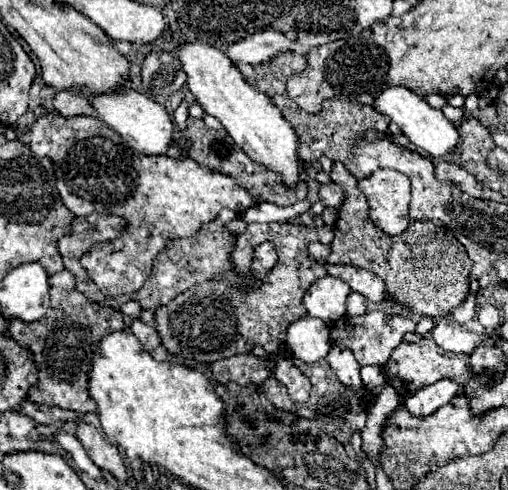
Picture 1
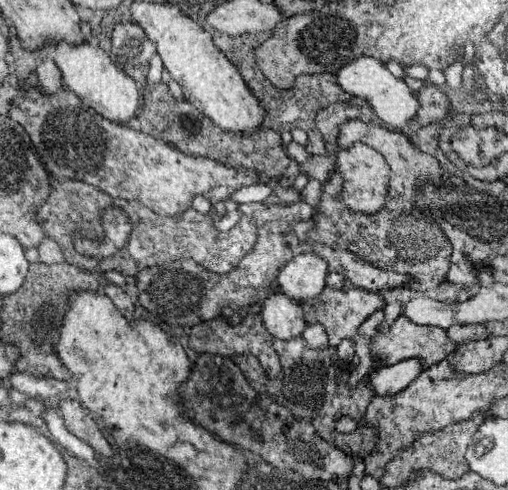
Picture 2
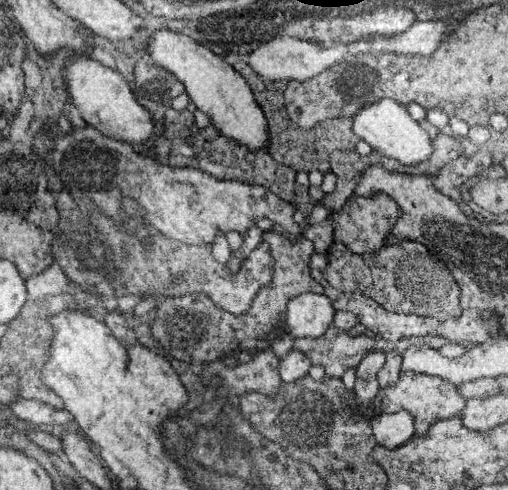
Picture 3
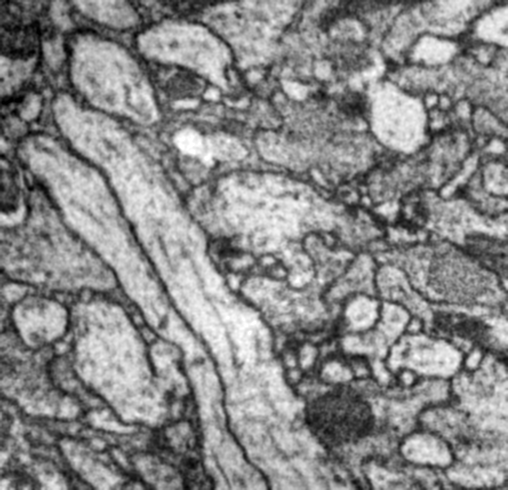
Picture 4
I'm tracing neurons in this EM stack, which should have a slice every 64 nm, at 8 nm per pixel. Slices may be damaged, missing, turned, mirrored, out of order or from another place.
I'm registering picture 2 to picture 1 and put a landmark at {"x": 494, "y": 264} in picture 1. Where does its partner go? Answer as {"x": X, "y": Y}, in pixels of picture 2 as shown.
{"x": 471, "y": 244}

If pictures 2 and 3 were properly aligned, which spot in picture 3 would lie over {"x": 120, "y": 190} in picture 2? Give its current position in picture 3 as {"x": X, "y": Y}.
{"x": 135, "y": 214}

